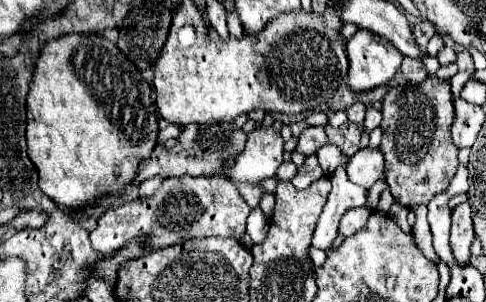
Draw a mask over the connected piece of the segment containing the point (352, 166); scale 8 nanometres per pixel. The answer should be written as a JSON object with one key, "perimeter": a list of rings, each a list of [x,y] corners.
{"perimeter":[[[363,148],[347,164],[347,176],[353,184],[371,188],[383,176],[383,154],[379,150]]]}

